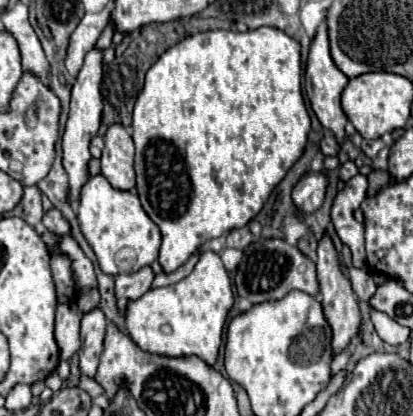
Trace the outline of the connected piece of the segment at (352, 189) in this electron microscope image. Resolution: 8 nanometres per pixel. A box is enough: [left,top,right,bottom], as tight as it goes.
[330,174,368,268]

